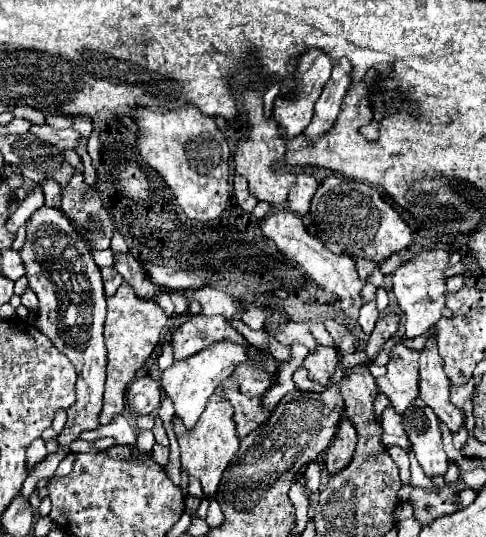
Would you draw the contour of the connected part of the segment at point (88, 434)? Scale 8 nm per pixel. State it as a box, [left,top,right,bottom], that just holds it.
[80,415,136,445]

